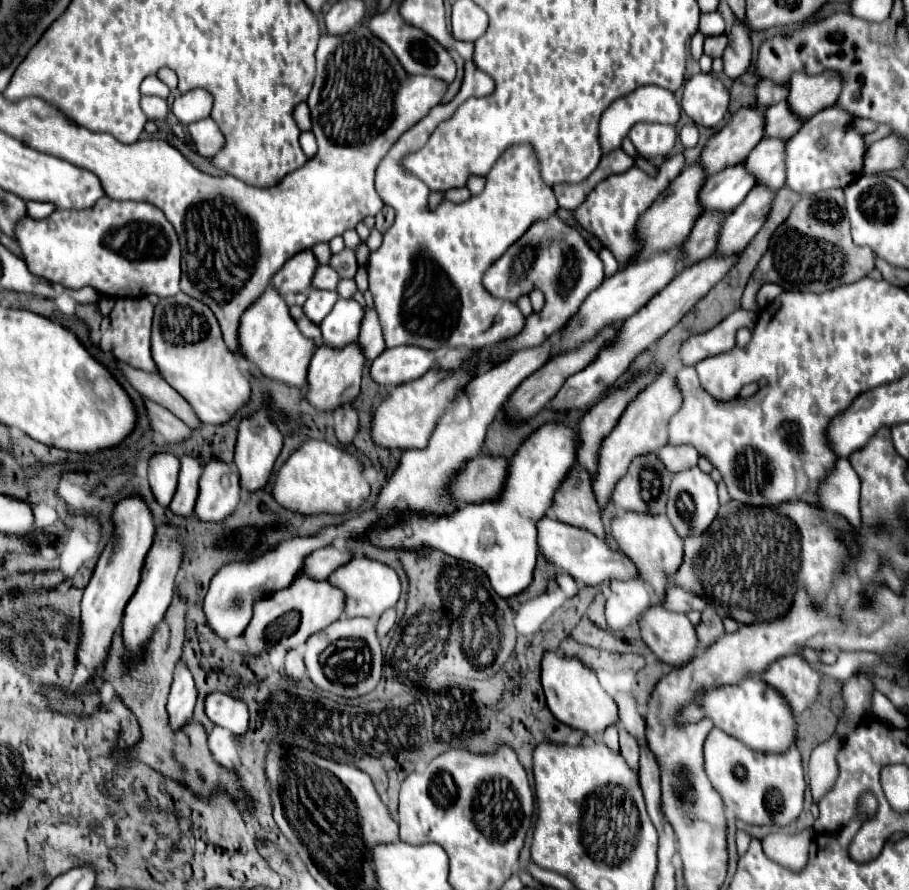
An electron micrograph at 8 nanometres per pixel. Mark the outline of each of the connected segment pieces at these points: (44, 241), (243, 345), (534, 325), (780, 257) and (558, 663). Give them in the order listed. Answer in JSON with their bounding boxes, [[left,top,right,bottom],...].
[[14,197,180,299],[238,287,314,389],[484,215,604,361],[742,189,874,311],[542,651,618,739]]

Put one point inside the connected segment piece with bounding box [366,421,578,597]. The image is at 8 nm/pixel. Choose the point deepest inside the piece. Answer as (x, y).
(500, 537)

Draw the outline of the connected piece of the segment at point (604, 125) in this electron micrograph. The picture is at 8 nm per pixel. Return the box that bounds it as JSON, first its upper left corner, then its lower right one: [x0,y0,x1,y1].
[600,87,680,153]

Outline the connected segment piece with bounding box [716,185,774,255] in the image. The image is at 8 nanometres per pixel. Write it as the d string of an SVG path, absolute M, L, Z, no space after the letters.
M758 185L752 187L752 191L738 205L738 209L726 215L716 255L734 255L736 251L740 253L764 225L766 213L770 213L772 203L774 193L770 193L770 189L758 189Z

